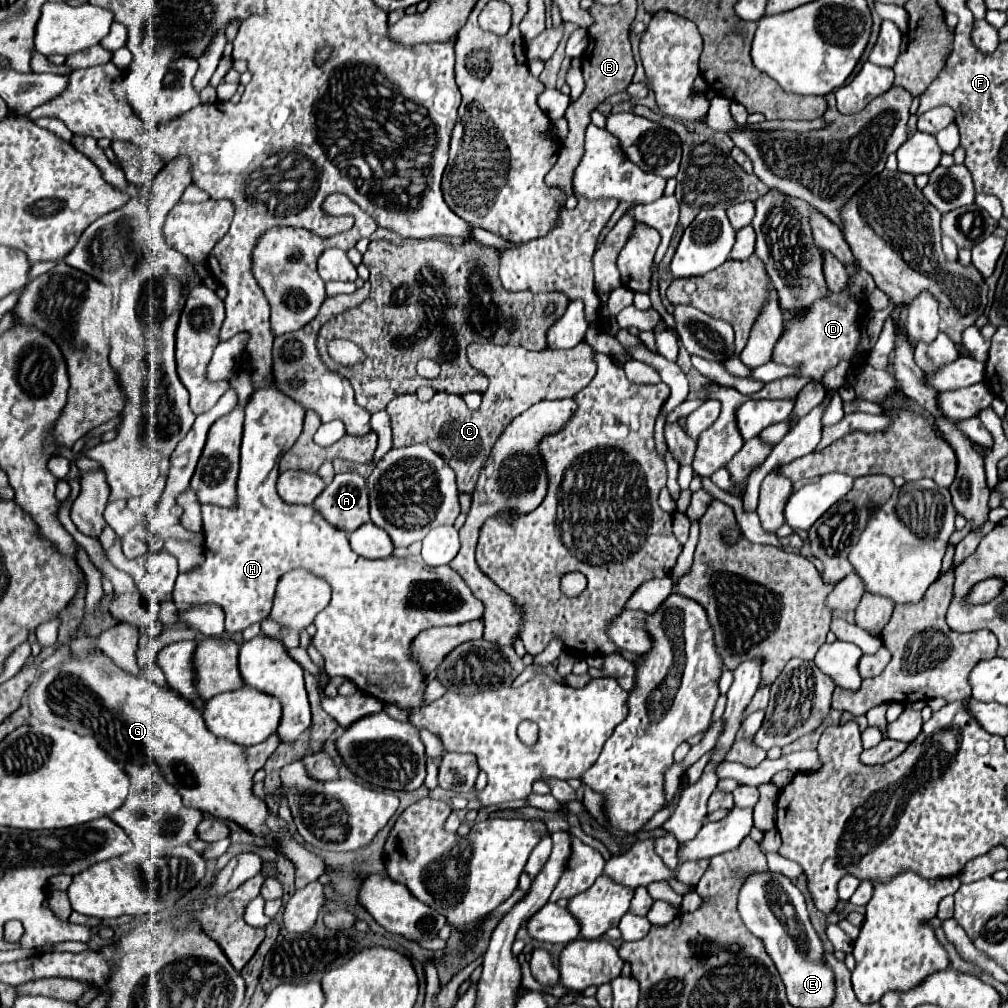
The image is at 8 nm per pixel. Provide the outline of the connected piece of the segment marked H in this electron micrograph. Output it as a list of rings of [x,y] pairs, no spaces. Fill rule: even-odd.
[[[259,388],[253,392],[247,408],[245,408],[245,430],[241,444],[241,472],[237,480],[237,506],[235,508],[219,508],[219,506],[201,506],[203,514],[203,534],[205,534],[205,562],[189,572],[177,576],[173,600],[177,610],[189,610],[193,606],[215,604],[225,612],[225,630],[241,632],[247,626],[261,622],[269,616],[273,594],[279,578],[293,570],[305,568],[313,574],[325,578],[333,588],[333,598],[329,608],[319,612],[315,618],[317,632],[313,636],[315,648],[325,658],[325,670],[329,676],[345,676],[357,688],[379,702],[383,706],[395,704],[401,710],[407,710],[409,722],[417,728],[427,728],[431,734],[439,736],[447,750],[453,752],[469,752],[477,756],[479,768],[487,774],[489,782],[483,792],[477,792],[477,798],[483,806],[495,806],[501,802],[523,800],[533,792],[533,784],[543,778],[581,778],[585,770],[589,770],[609,734],[625,720],[627,714],[627,692],[621,690],[615,678],[595,678],[589,686],[577,690],[571,686],[559,684],[555,678],[547,674],[535,674],[533,680],[523,684],[521,688],[491,688],[479,692],[477,696],[447,691],[443,698],[425,704],[425,686],[427,674],[425,670],[411,658],[411,642],[415,636],[431,626],[449,626],[463,624],[471,620],[483,618],[483,602],[473,596],[465,580],[451,570],[449,566],[429,568],[425,566],[421,556],[387,556],[381,560],[369,560],[357,556],[351,546],[345,530],[337,530],[331,526],[313,506],[291,506],[283,502],[277,494],[276,483],[279,477],[279,456],[287,452],[301,434],[305,408],[295,400],[281,394],[277,388]],[[523,720],[537,722],[539,738],[533,746],[525,746],[517,738],[517,726]]]

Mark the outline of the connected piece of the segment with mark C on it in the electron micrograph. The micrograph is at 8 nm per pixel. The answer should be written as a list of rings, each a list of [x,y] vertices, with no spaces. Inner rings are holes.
[[[579,342],[569,350],[543,350],[529,352],[521,346],[497,346],[497,344],[473,344],[467,350],[469,364],[489,378],[489,390],[483,394],[483,402],[477,410],[469,410],[465,400],[455,394],[437,392],[429,402],[419,402],[415,394],[403,394],[387,404],[393,426],[393,446],[409,446],[427,442],[457,474],[459,492],[473,494],[479,470],[491,454],[501,430],[517,418],[517,414],[529,410],[543,400],[571,398],[583,390],[595,376],[597,364],[593,362],[593,348],[587,342]]]

